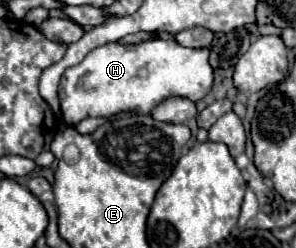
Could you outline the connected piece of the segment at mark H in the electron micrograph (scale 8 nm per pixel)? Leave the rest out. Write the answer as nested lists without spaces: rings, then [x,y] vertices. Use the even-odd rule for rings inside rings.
[[[149,39],[137,45],[107,43],[93,49],[79,65],[69,67],[59,83],[61,113],[75,127],[87,117],[111,117],[121,111],[149,113],[167,97],[203,99],[213,85],[213,69],[207,49],[181,47],[175,39]]]

